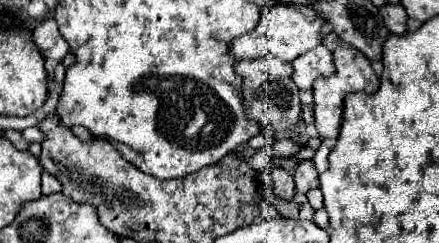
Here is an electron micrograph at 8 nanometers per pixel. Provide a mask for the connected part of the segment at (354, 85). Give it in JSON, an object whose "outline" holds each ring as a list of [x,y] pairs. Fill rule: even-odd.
{"outline":[[[339,45],[333,51],[333,63],[335,63],[337,71],[331,77],[321,77],[319,81],[313,83],[315,127],[317,127],[317,133],[321,139],[329,139],[329,137],[339,135],[339,129],[343,123],[343,99],[347,93],[355,93],[355,91],[375,93],[375,89],[379,89],[379,77],[375,75],[369,59],[361,51],[357,51],[355,47]]]}

